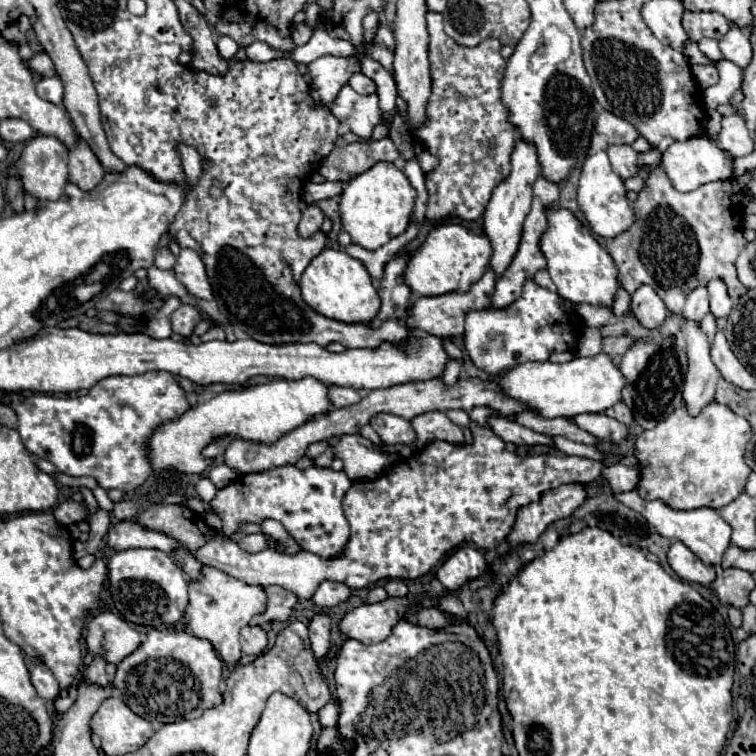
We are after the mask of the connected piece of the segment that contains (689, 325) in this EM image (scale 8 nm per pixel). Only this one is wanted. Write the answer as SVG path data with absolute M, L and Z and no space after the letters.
M684 320L682 334L688 346L688 376L682 396L686 408L690 408L690 414L696 416L702 410L702 404L714 400L720 372L710 358L710 344L706 334L700 330L700 324L694 320Z

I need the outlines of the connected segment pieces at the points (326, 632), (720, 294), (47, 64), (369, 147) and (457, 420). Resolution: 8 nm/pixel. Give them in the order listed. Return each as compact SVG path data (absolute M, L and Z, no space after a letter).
M316 614L310 620L310 626L308 628L310 628L310 646L312 646L314 656L316 658L326 656L326 652L330 648L330 628L332 628L330 616Z
M714 278L708 282L708 292L710 292L710 312L716 316L716 324L720 330L726 328L726 318L734 306L732 298L728 296L726 284L722 278Z
M44 51L35 53L35 55L28 61L28 66L30 66L30 70L39 74L42 78L57 75L52 60Z
M390 138L358 142L358 144L342 144L336 146L328 158L318 168L318 172L326 180L348 182L354 176L366 172L376 162L398 162L400 152Z
M448 410L446 416L448 416L454 424L458 424L458 426L462 426L462 428L470 424L470 416L468 416L466 410Z

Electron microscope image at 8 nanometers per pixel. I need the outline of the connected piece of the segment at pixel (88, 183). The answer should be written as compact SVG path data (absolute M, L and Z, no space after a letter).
M78 138L76 146L68 150L68 172L70 172L70 182L86 190L96 188L102 176L106 174L104 166L96 158L96 154L90 150L88 142L82 138Z

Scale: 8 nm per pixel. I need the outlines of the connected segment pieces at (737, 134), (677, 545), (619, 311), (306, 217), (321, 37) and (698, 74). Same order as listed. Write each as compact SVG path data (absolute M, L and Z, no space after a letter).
M738 114L724 118L722 132L716 142L720 149L732 152L736 156L747 155L755 147L748 130L746 130L744 120Z
M674 542L668 552L668 562L672 570L686 582L708 586L716 578L716 568L704 564L688 546L682 542Z
M618 288L616 296L614 296L612 310L616 316L624 316L624 314L628 314L628 308L630 308L630 294L624 288Z
M310 204L310 206L304 210L304 214L302 214L298 232L302 232L302 236L312 236L316 230L320 230L322 220L324 220L324 212L322 212L318 206Z
M316 26L314 34L304 46L298 46L294 50L294 56L288 56L296 62L304 62L310 64L312 60L325 54L334 54L334 56L352 56L354 54L354 46L352 42L342 39L331 38L326 29Z
M694 64L692 66L692 76L694 76L694 80L700 88L708 88L708 86L714 86L718 82L718 70L714 66Z

